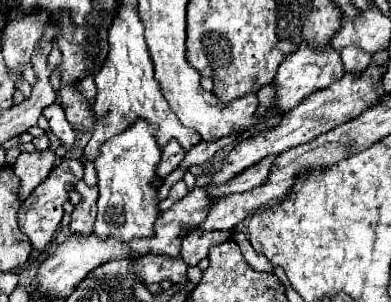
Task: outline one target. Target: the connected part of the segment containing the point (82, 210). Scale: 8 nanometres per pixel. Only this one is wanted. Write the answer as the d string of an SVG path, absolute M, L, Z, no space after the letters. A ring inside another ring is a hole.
M77 181L75 191L81 195L81 201L75 205L75 209L71 213L71 229L75 235L89 235L93 231L99 189L97 189L97 185L89 187L89 185L85 185L85 181Z

